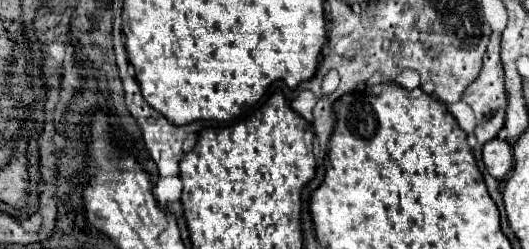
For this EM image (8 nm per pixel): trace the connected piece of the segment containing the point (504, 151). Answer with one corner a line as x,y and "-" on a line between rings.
503,139
487,141
483,145
483,163
485,163
489,175
501,181
513,167
513,153
511,153
509,143

